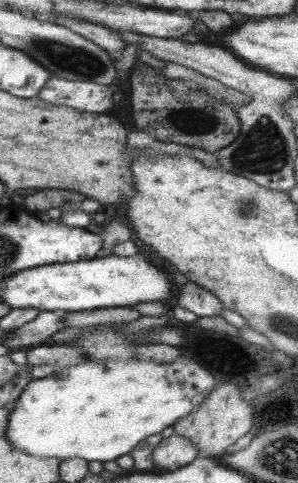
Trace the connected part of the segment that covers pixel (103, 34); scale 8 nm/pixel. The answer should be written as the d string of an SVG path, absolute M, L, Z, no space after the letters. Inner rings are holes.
M52 16L51 21L91 40L91 42L97 44L103 50L107 50L110 54L113 54L113 52L119 54L128 45L119 34L97 24L77 21L71 19L70 16Z

